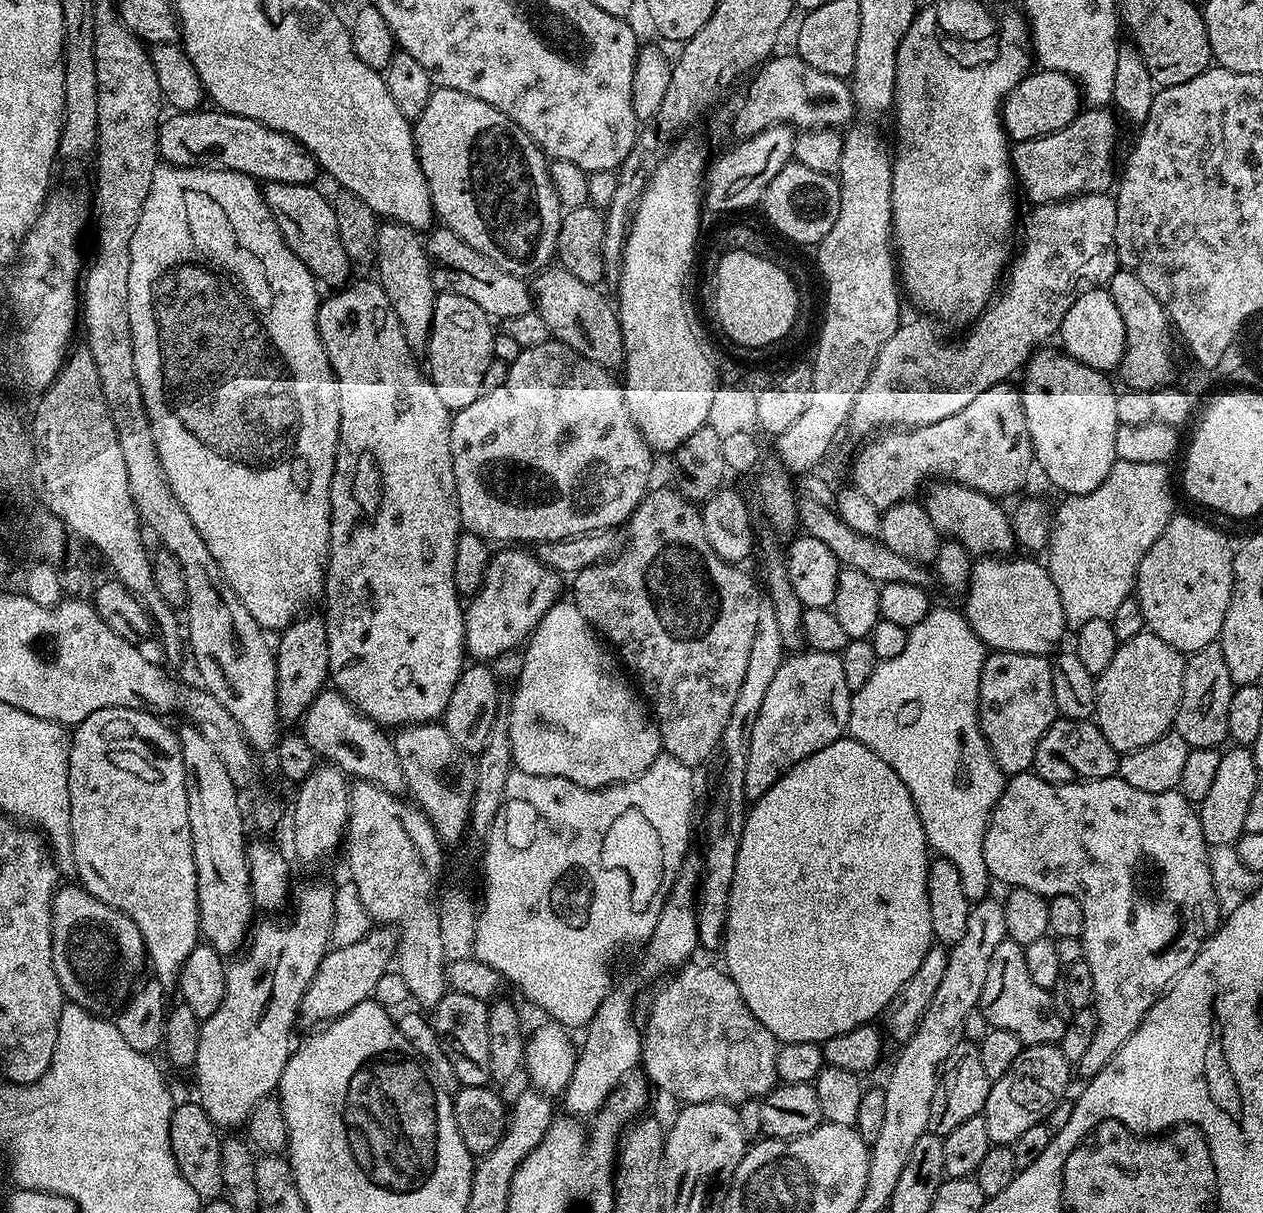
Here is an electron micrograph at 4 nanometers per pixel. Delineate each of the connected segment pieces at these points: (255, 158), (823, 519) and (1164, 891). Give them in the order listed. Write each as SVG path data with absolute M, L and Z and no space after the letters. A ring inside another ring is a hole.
M219 110L176 112L160 125L158 156L175 168L228 168L257 182L312 184L318 165L316 159L290 134L274 130L254 118Z
M807 494L801 495L798 500L798 524L807 535L818 538L818 542L830 546L830 550L840 560L845 568L862 570L871 580L877 584L889 584L890 582L910 582L911 584L927 585L929 569L922 564L914 564L912 561L902 558L902 554L894 554L878 538L859 536L842 518L826 505L819 505L814 498Z
M1032 770L1015 773L1005 783L1002 794L992 811L992 816L988 820L988 829L984 839L984 857L989 877L995 883L997 880L1000 884L1008 884L1009 889L1034 890L1039 896L1045 898L1072 896L1082 906L1084 915L1083 960L1090 966L1090 975L1094 977L1092 1008L1096 1014L1094 1038L1090 1038L1090 1050L1086 1050L1086 1054L1082 1054L1082 1058L1078 1062L1078 1068L1085 1076L1084 1078L1098 1075L1114 1058L1114 1054L1118 1054L1118 1050L1122 1050L1122 1046L1130 1038L1130 1034L1134 1034L1134 1030L1138 1030L1138 1026L1144 1021L1150 1009L1171 988L1172 983L1184 973L1186 966L1190 966L1190 962L1194 962L1194 958L1204 946L1204 941L1220 927L1222 917L1214 894L1214 882L1210 878L1209 847L1210 845L1205 842L1202 834L1197 809L1179 790L1150 794L1146 790L1138 790L1136 787L1130 786L1130 782L1120 779L1119 775L1107 776L1101 780L1082 780L1074 784L1051 784L1050 781L1043 780Z

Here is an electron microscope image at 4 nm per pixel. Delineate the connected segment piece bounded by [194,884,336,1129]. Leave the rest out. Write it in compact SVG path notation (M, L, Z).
M304 884L299 888L300 885L295 889L294 903L290 908L292 917L285 924L255 925L246 947L233 959L237 960L227 965L222 1006L218 1006L216 1013L200 1026L194 1065L196 1088L200 1091L198 1102L206 1110L208 1119L221 1129L243 1125L254 1106L279 1089L286 1062L294 1051L292 1027L298 1024L302 994L306 994L322 958L330 950L336 888L328 884Z

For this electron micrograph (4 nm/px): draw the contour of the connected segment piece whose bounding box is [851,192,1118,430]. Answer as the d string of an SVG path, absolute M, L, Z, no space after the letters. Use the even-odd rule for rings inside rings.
M1085 192L1083 196L1074 196L1071 200L1037 204L1031 210L1033 212L1024 224L1024 245L1021 248L1019 245L1018 255L1011 261L1010 275L1002 291L975 317L974 323L965 331L969 332L965 334L960 348L943 344L940 332L932 325L935 323L931 319L920 318L924 320L901 323L894 334L886 338L882 350L878 350L878 358L852 407L853 421L857 420L864 428L876 428L872 430L911 430L942 422L942 418L950 418L950 414L958 414L958 410L970 406L970 402L974 402L982 390L990 390L990 386L1011 381L1011 376L1016 371L1017 375L1034 353L1047 345L1051 336L1053 339L1059 333L1066 310L1070 310L1070 306L1074 306L1082 294L1107 285L1108 279L1118 271L1116 202L1111 195Z

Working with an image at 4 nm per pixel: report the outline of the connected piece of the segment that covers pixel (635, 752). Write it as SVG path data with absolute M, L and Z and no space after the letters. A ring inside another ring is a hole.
M558 602L542 617L536 629L528 637L526 647L523 649L523 652L525 651L524 662L520 666L520 678L516 682L516 693L512 696L512 709L509 710L508 717L506 717L512 763L519 771L526 774L566 778L583 788L606 788L610 784L623 784L626 780L632 780L636 776L642 775L655 762L656 757L661 755L660 729L656 727L655 719L650 715L645 701L641 699L637 689L630 683L621 661L613 655L609 645L601 639L596 629L588 623L588 619L576 609L575 603L564 603Z

